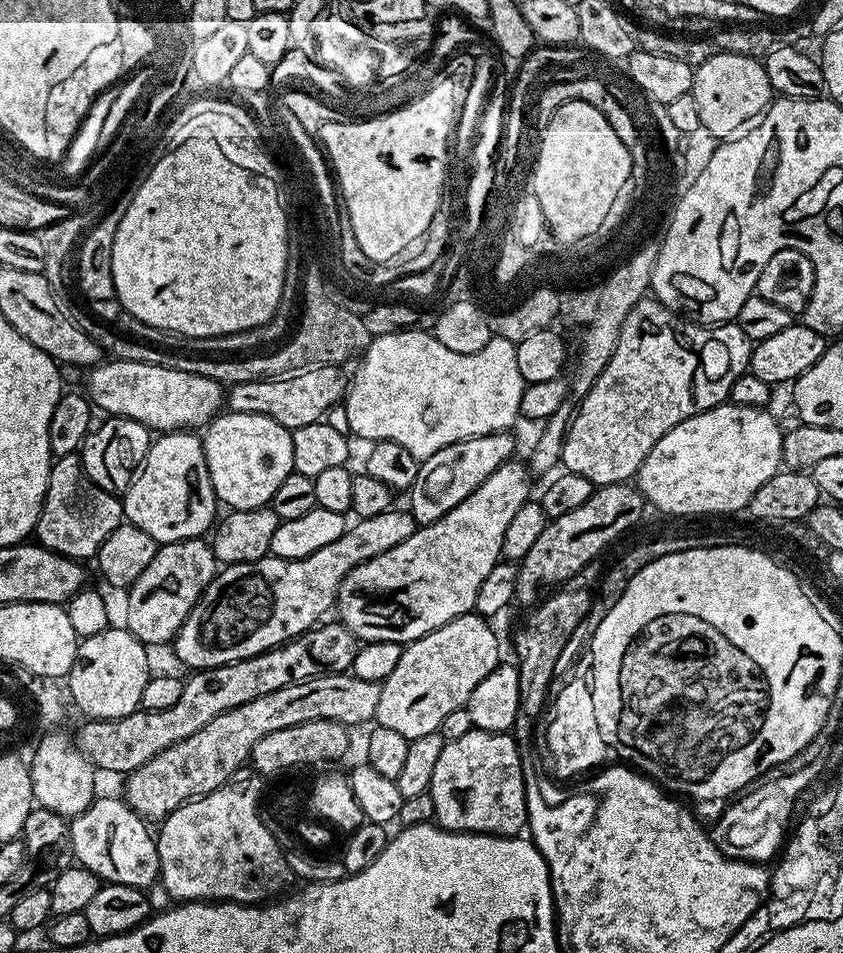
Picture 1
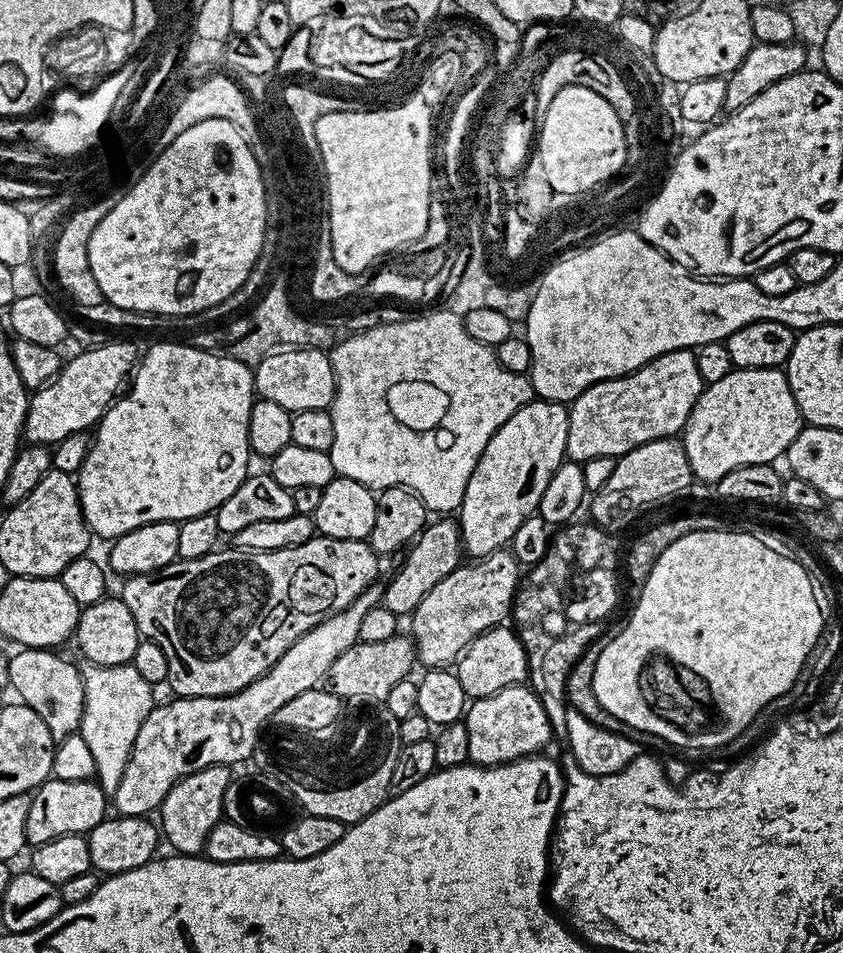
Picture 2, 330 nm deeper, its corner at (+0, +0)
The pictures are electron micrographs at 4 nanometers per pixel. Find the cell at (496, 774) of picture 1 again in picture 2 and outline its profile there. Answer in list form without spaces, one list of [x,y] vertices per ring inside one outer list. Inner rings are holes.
[[[524,684],[498,690],[498,694],[490,694],[481,700],[472,700],[462,719],[468,736],[469,761],[484,768],[543,753],[544,747],[554,739],[552,723],[542,702],[531,687]]]

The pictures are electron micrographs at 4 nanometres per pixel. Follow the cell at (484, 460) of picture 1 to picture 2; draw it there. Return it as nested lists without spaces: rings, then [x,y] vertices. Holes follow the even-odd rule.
[[[379,587],[367,588],[359,598],[342,611],[328,616],[318,626],[314,626],[302,638],[298,638],[288,647],[286,654],[274,662],[274,666],[266,674],[262,674],[250,686],[238,690],[229,696],[185,696],[172,698],[169,704],[157,703],[153,711],[141,724],[137,738],[134,740],[133,749],[129,752],[129,760],[122,772],[121,782],[118,783],[114,797],[114,808],[122,816],[143,816],[155,813],[161,802],[170,794],[170,790],[181,780],[206,766],[215,764],[230,765],[234,762],[251,757],[256,750],[256,743],[260,737],[260,731],[266,726],[266,722],[278,713],[278,710],[288,702],[298,698],[298,694],[315,689],[317,685],[327,677],[330,666],[338,659],[338,654],[346,654],[350,646],[359,641],[359,628],[365,615],[371,608],[381,603],[382,592]]]

